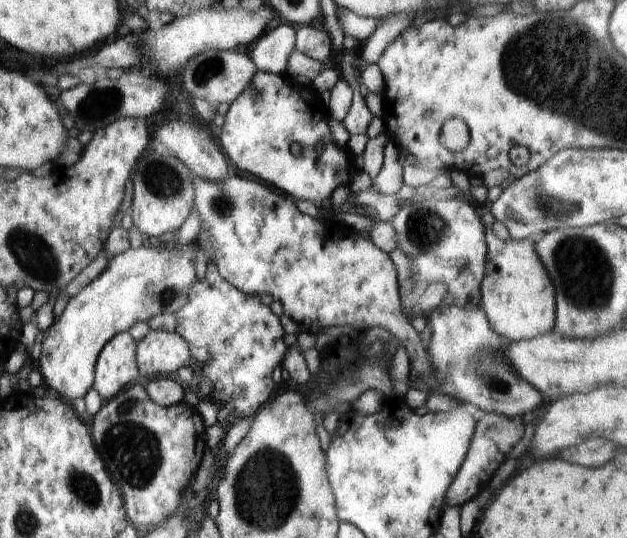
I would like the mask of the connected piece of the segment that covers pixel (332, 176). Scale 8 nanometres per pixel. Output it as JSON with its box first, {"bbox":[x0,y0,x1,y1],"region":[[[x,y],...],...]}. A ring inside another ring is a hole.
{"bbox":[218,72,360,206],"region":[[[260,72],[252,78],[264,92],[242,92],[232,104],[220,127],[218,146],[229,163],[242,172],[268,182],[296,202],[308,200],[321,206],[339,186],[350,184],[360,168],[347,147],[334,142],[327,123],[322,96],[295,78]],[[323,144],[323,150],[317,147]]]}

